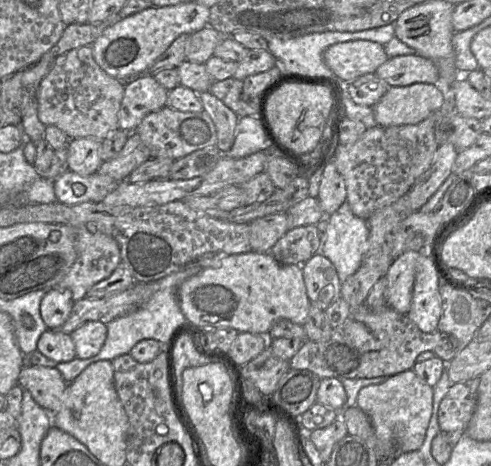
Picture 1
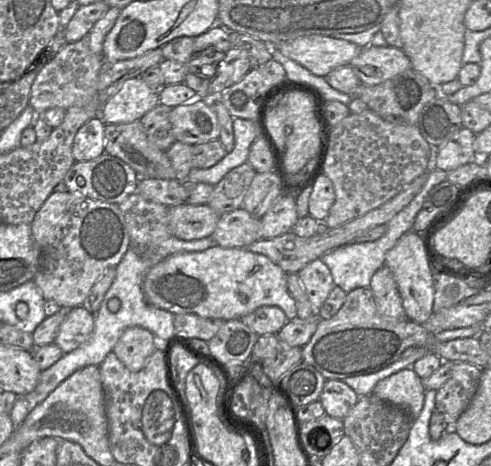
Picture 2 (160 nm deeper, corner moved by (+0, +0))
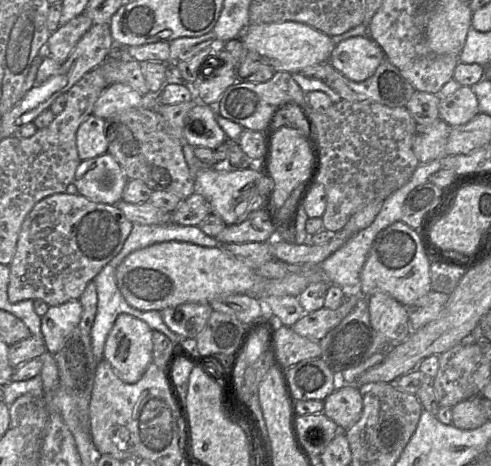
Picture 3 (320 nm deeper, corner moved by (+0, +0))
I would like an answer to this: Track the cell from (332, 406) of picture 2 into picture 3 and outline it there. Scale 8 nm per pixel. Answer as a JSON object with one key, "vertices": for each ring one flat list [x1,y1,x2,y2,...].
{"vertices":[[338,383,335,391,323,401,323,413,334,421,341,431,346,431,361,417,364,390,354,385]]}

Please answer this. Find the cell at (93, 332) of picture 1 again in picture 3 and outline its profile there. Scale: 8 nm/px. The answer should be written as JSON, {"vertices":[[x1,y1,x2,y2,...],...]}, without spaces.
{"vertices":[[70,300,57,306,49,306,41,318,41,331,47,350,54,355,65,338,79,324,83,313,80,300]]}

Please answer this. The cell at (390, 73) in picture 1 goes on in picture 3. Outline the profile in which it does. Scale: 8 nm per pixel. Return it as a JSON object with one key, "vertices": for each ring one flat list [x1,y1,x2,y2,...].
{"vertices":[[355,36,335,45,329,63,348,79,362,82,375,73,384,56,369,36]]}

